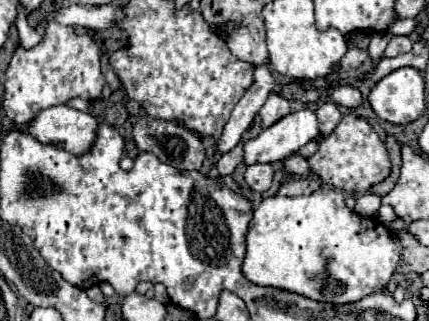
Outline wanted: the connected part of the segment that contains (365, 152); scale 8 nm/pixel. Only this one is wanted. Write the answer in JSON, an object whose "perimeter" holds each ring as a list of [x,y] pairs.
{"perimeter":[[[343,115],[339,125],[333,129],[329,137],[325,137],[317,149],[317,153],[308,159],[299,155],[291,155],[285,161],[285,171],[303,175],[309,169],[321,177],[323,183],[333,185],[345,193],[367,193],[375,183],[381,183],[389,177],[391,161],[385,143],[379,139],[375,129],[363,119],[355,115]]]}

